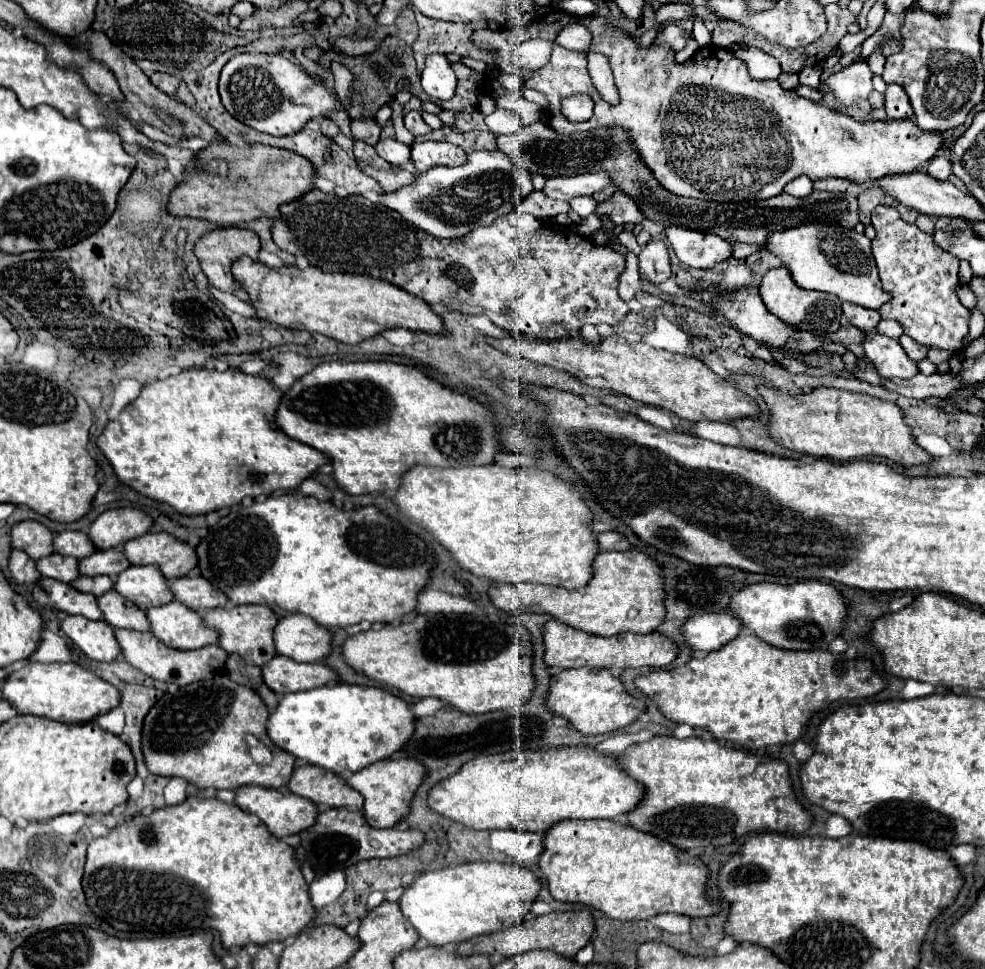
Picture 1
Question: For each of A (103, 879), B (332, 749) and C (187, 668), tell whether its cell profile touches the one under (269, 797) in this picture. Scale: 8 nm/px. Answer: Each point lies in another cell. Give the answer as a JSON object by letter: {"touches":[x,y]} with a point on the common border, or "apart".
{"A":{"touches":[258,819]},"B":"apart","C":"apart"}

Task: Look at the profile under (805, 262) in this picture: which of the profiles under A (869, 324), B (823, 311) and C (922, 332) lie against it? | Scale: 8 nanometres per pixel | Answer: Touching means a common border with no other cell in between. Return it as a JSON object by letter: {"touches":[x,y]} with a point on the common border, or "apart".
{"A":{"touches":[860,305]},"B":{"touches":[810,289]},"C":{"touches":[879,277]}}

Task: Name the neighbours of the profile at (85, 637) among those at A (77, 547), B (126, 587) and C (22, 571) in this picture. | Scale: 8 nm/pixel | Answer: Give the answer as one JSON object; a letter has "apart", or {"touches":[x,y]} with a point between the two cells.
{"A":"apart","B":"apart","C":"apart"}

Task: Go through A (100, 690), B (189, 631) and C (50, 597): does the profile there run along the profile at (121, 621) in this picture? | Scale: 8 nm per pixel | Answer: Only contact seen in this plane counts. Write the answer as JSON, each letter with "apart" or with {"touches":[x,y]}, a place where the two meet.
{"A":"apart","B":{"touches":[148,620]},"C":{"touches":[99,607]}}

